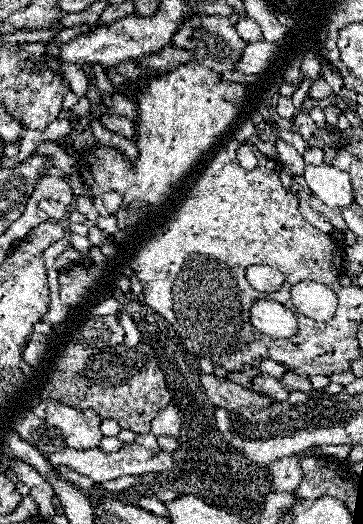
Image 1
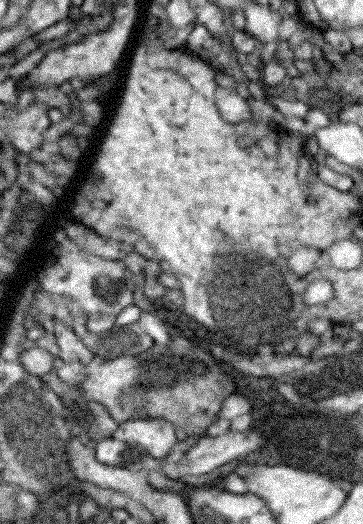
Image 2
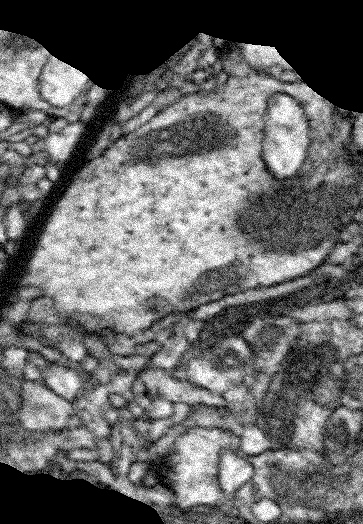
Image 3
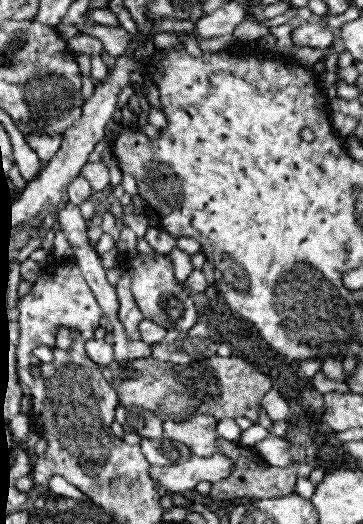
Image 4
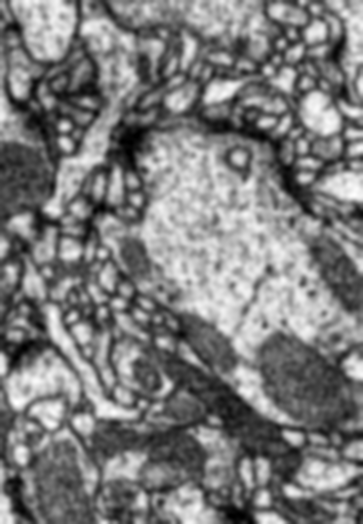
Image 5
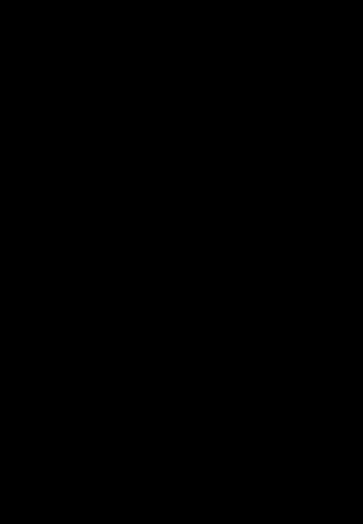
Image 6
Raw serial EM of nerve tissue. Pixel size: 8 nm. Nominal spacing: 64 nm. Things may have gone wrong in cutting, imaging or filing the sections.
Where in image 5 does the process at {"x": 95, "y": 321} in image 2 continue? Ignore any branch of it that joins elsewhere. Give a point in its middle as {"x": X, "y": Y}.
{"x": 122, "y": 397}

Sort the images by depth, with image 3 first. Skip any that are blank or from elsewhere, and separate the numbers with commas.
3, 5, 4, 1, 2

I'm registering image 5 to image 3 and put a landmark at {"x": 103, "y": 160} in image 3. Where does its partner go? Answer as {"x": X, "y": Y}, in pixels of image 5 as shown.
{"x": 300, "y": 211}

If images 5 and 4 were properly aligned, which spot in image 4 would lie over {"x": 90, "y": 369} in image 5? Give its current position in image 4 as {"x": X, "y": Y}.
{"x": 113, "y": 301}

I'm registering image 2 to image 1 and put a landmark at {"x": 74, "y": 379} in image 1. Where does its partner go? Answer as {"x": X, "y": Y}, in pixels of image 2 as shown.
{"x": 133, "y": 392}

